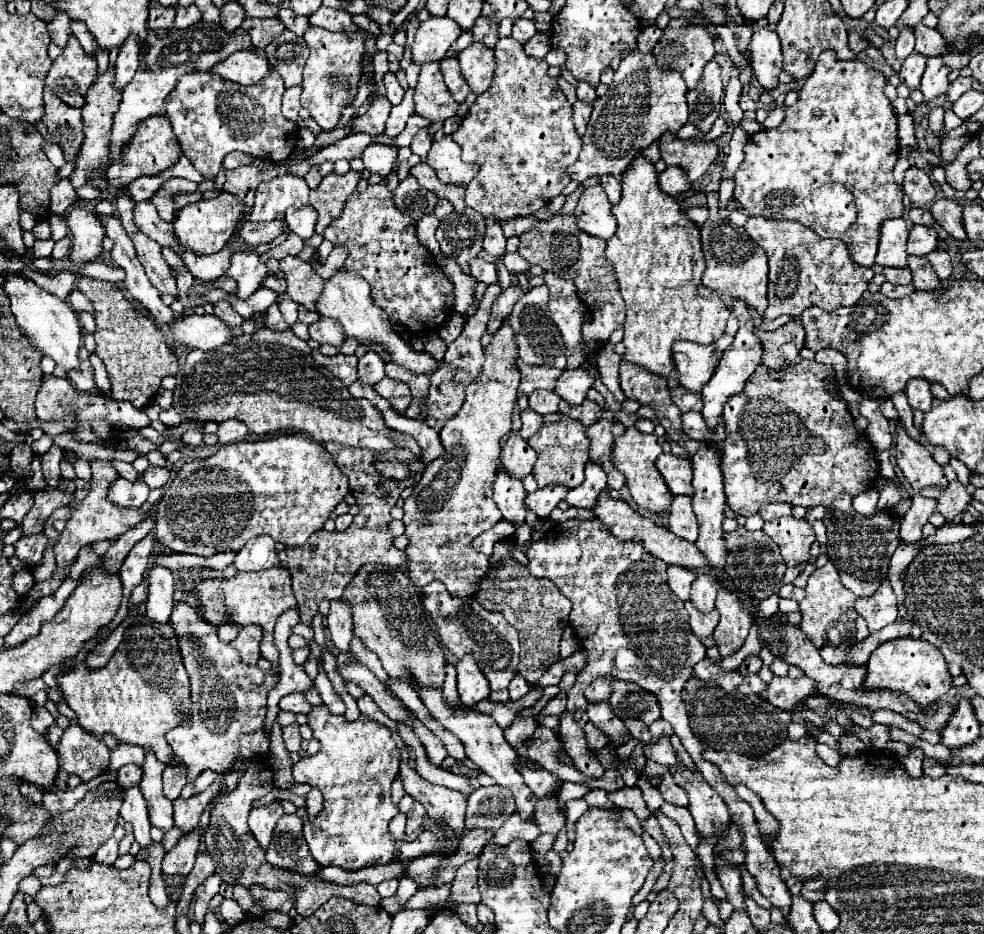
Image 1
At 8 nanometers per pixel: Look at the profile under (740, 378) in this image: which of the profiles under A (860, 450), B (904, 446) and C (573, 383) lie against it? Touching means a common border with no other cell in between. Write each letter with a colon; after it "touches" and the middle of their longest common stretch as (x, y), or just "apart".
A: touches (739, 391)
B: apart
C: apart

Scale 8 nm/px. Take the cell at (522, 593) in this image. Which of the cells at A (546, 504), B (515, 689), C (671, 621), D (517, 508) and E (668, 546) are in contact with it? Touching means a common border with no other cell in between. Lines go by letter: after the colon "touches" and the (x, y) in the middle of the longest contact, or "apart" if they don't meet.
A: apart
B: touches (525, 679)
C: touches (555, 586)
D: apart
E: apart

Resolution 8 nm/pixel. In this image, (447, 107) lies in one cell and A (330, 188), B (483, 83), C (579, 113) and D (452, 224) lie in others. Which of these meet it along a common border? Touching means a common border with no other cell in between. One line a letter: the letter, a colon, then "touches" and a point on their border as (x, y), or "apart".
A: apart
B: apart
C: apart
D: apart

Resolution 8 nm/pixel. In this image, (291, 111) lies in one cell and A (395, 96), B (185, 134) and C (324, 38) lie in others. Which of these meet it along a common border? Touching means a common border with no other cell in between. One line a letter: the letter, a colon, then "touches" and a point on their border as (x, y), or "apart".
A: apart
B: touches (283, 114)
C: touches (300, 96)

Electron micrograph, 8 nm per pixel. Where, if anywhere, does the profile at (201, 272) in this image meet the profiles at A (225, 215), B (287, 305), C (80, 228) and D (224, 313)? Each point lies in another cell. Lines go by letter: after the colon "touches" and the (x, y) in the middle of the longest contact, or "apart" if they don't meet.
A: touches (202, 254)
B: apart
C: apart
D: apart

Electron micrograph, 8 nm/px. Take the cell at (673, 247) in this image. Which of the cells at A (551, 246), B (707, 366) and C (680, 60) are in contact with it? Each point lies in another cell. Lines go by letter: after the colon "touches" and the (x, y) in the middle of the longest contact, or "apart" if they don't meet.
A: touches (615, 282)
B: touches (690, 341)
C: apart

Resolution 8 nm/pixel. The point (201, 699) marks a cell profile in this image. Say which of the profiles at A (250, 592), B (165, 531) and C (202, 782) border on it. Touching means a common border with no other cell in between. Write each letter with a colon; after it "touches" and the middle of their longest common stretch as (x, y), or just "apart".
A: touches (262, 634)
B: apart
C: touches (203, 771)

